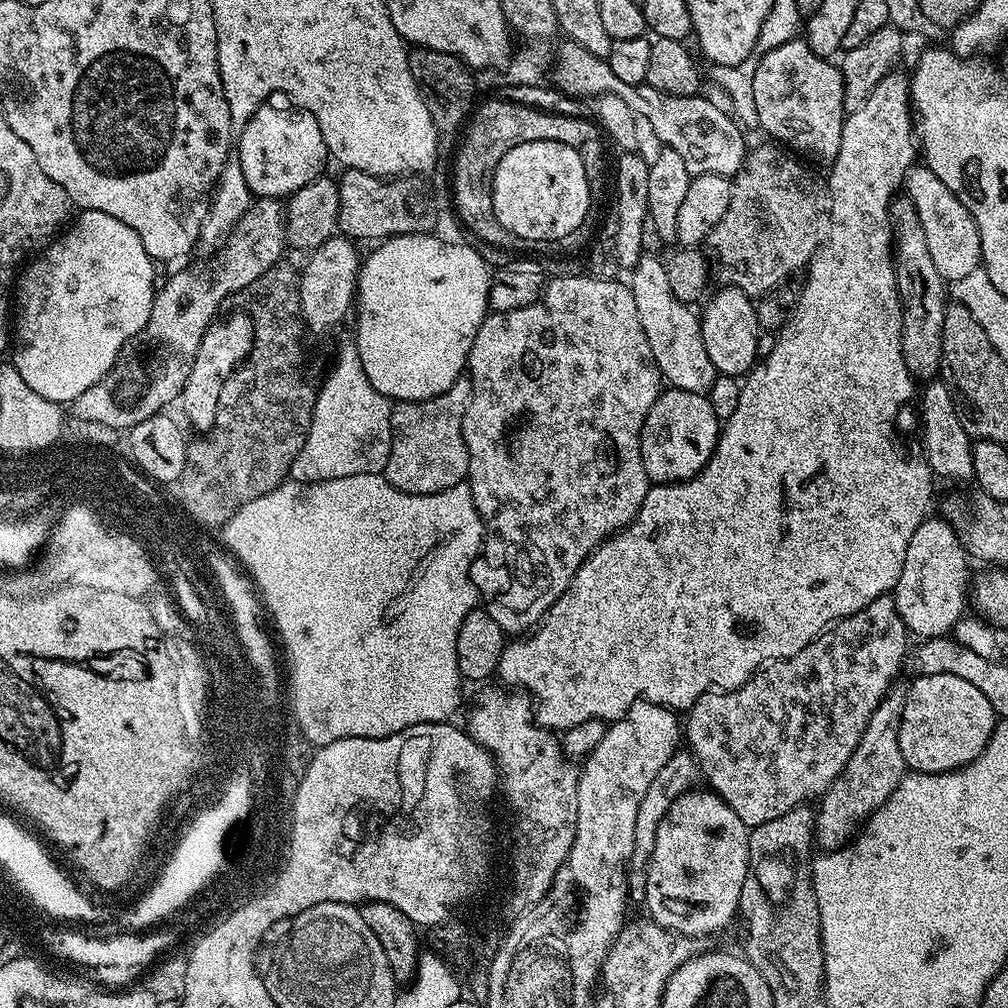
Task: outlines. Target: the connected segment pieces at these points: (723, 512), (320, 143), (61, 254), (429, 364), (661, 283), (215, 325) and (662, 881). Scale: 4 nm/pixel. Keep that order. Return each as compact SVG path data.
M893 70L886 74L886 78L882 78L882 82L878 82L878 86L874 86L874 90L870 94L870 98L866 98L866 102L862 102L862 106L858 106L858 110L848 112L844 118L844 128L842 130L841 146L838 147L838 154L835 160L831 161L830 168L832 173L828 176L828 188L826 184L826 196L832 199L832 225L827 225L826 235L823 237L822 243L816 250L815 256L808 261L806 265L806 273L808 277L804 280L804 289L800 292L800 297L796 300L796 308L791 309L788 320L784 327L776 333L776 341L774 342L774 350L770 350L770 354L766 354L753 367L752 371L743 377L740 384L740 397L738 398L737 406L734 409L734 414L729 416L728 420L723 421L720 429L720 437L716 443L714 454L710 458L710 462L706 462L706 466L697 474L692 476L689 480L678 480L675 484L658 484L653 483L649 487L646 498L642 502L642 506L638 510L638 514L629 522L629 524L622 529L622 531L615 535L608 537L604 543L598 545L593 552L586 558L586 562L582 562L582 566L574 574L574 578L568 583L568 588L557 600L554 606L550 606L550 610L544 615L544 619L540 621L539 625L532 629L531 632L521 635L513 642L505 643L504 652L500 655L500 667L498 669L498 680L501 685L507 686L512 690L523 690L530 697L534 705L534 719L537 724L549 730L571 730L577 728L582 722L590 722L591 720L602 720L611 722L618 719L620 716L626 714L628 707L636 700L645 700L646 702L654 702L655 704L662 704L666 708L673 710L691 709L692 703L698 699L702 694L713 690L735 690L743 686L748 679L755 673L759 672L761 668L778 660L788 660L794 654L798 654L806 647L811 640L815 640L821 632L832 627L837 620L844 619L845 616L853 616L855 612L860 612L863 608L868 608L870 602L874 602L880 596L889 595L895 589L898 578L902 574L902 566L906 562L906 546L910 546L910 538L914 538L914 530L918 530L918 526L929 515L928 507L932 504L932 480L934 481L934 473L928 467L925 457L917 454L912 456L912 452L906 445L900 444L900 440L896 437L896 419L900 416L900 411L908 404L908 399L912 396L912 383L914 377L908 371L906 362L903 360L902 346L900 345L900 335L902 334L902 306L900 305L899 292L896 289L895 276L895 262L893 260L893 229L892 220L889 216L889 208L892 204L892 199L901 191L902 185L908 176L908 171L918 160L918 141L914 131L914 113L912 111L912 86L907 75L904 76L900 70Z
M265 102L260 105L257 112L248 119L248 125L238 133L238 159L242 166L242 178L246 178L246 186L252 191L253 197L277 197L277 198L289 198L295 194L298 190L306 186L310 182L314 182L317 176L321 175L325 171L324 163L329 163L330 157L328 154L328 147L326 142L322 138L322 130L318 130L318 122L309 112L303 110L293 110L288 108L275 108L272 102Z
M84 210L79 215L80 217L77 218L76 225L72 229L69 227L67 231L57 235L47 245L46 253L48 252L48 256L37 255L23 265L22 271L14 284L14 304L15 307L16 304L20 307L20 313L17 316L15 313L14 316L14 352L16 348L14 363L18 374L22 374L22 379L26 381L26 386L30 386L30 390L42 394L42 398L50 398L52 403L73 403L79 396L86 394L86 390L90 390L90 386L99 383L107 375L111 368L115 366L116 360L128 342L132 341L146 326L151 316L152 303L158 289L156 272L152 269L154 261L151 256L146 254L146 246L142 246L142 238L138 238L138 234L134 234L134 230L130 230L130 226L126 226L126 222L118 222L118 218L110 218L110 214L102 214L101 212Z
M413 234L410 236L390 236L387 240L377 243L376 248L368 257L363 257L359 265L359 272L356 276L356 293L354 301L354 316L356 314L356 341L354 347L358 358L362 362L362 370L374 386L389 401L399 402L402 400L429 400L454 386L456 380L461 379L468 363L468 355L472 349L474 338L482 326L484 317L489 315L488 307L488 287L492 281L492 272L488 264L471 248L468 244L451 244L448 240L443 240L437 234Z
M645 254L632 267L630 276L634 302L638 305L638 322L642 322L646 342L650 342L650 350L661 377L678 390L708 394L718 373L714 362L710 362L710 354L706 354L706 342L702 342L700 316L692 313L692 308L676 298L673 290L670 290L665 261L659 255Z
M239 310L232 312L225 320L213 319L205 330L194 362L190 367L190 376L186 380L178 404L184 407L184 416L196 428L207 430L214 426L218 410L218 394L222 394L222 386L232 371L251 353L255 342L255 324L248 312Z
M693 790L691 792L683 792L677 800L671 801L663 809L664 817L660 820L660 825L656 828L656 841L652 844L652 861L648 864L648 881L644 884L644 904L648 907L647 915L656 924L669 928L678 936L690 936L693 938L705 938L704 936L712 936L715 932L720 932L733 919L737 919L740 911L740 895L742 894L742 886L746 882L746 874L748 873L748 833L750 829L742 822L742 818L738 818L738 814L734 814L734 810L730 810L730 806L711 790Z

